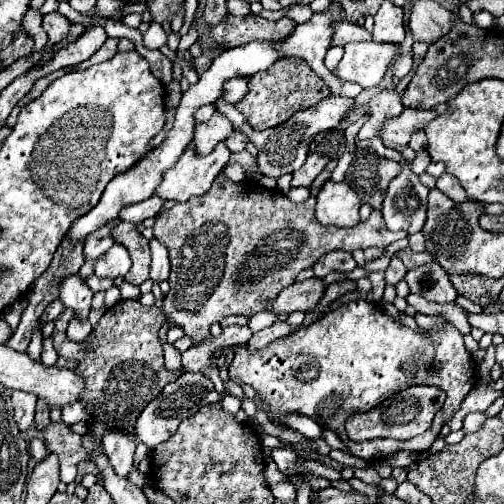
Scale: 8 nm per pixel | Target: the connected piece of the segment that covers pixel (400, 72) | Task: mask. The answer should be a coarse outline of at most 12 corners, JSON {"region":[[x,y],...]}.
{"region":[[403,54],[393,64],[393,76],[403,78],[413,68],[413,56]]}

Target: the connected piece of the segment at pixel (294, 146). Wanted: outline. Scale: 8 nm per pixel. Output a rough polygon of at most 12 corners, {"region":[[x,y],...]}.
{"region":[[323,98],[287,122],[257,132],[227,100],[235,130],[259,148],[263,176],[299,170],[313,138],[335,128],[353,98]]}

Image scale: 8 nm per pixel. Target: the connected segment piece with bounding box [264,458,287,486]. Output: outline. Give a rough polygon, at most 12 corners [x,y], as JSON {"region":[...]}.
{"region":[[271,458],[266,460],[264,474],[269,486],[287,478]]}

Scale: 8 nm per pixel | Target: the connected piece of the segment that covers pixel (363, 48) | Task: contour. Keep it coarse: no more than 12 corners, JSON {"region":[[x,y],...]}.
{"region":[[351,42],[335,76],[377,86],[399,44]]}

